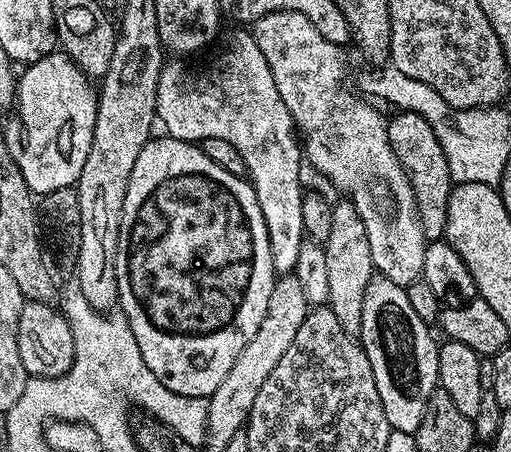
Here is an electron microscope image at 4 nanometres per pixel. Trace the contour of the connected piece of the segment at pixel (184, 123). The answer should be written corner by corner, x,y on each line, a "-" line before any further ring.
250,31
235,32
227,40
223,53
212,64
204,68
190,68
190,63
179,58
166,61
157,82
157,106
155,115
158,123
163,124
162,131
178,140
201,142
205,138
221,138
245,158
247,176
257,194
257,206
261,206
261,215
265,217
265,226
269,230
269,254
273,254
273,266
276,273
294,273
297,256
305,239
301,206
305,195
305,185
301,179
301,165
305,156
301,151
301,140
297,135
295,119
289,114
289,106
281,99
277,82
273,82
273,70
261,54
254,35

